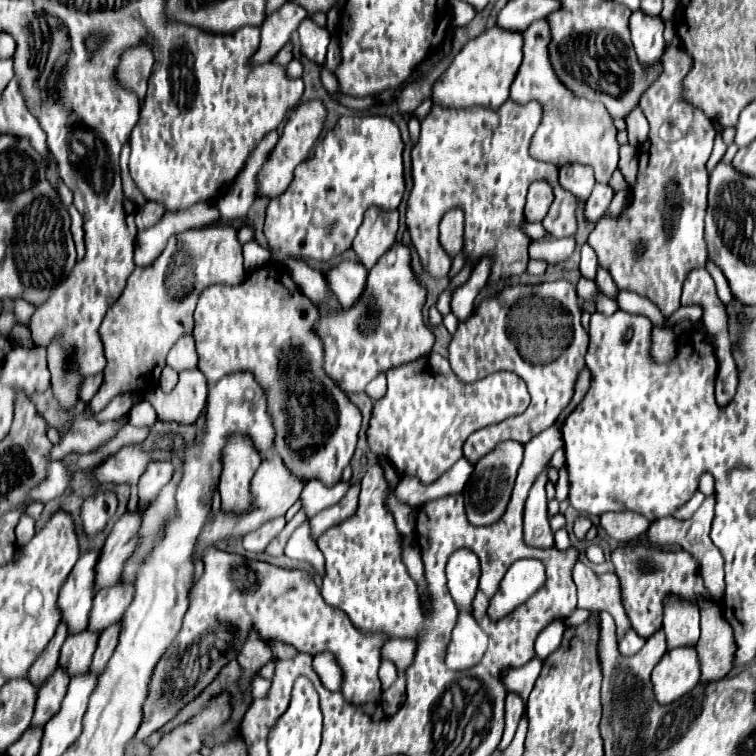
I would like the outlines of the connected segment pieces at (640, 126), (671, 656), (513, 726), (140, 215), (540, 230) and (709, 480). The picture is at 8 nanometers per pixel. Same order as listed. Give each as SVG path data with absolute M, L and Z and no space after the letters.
M634 108L634 112L628 114L624 120L626 120L626 132L628 132L630 146L634 146L634 148L642 146L648 138L648 120L642 114L642 110Z
M696 646L668 650L652 672L654 694L660 704L670 704L690 692L700 680L700 662Z
M508 692L505 699L505 729L497 753L502 753L513 740L524 709L521 696L515 692Z
M146 202L146 204L136 212L136 226L138 226L138 230L146 230L146 228L154 226L154 224L164 216L164 212L166 212L164 204Z
M525 222L522 224L522 231L532 240L541 239L548 235L541 223Z
M704 473L698 482L698 490L705 496L714 494L714 478L710 473Z

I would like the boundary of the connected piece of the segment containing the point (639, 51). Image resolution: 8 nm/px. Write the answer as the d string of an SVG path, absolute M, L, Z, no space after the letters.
M642 10L632 12L630 16L630 36L636 50L636 56L644 68L650 68L658 62L664 52L664 22L658 16L646 16Z

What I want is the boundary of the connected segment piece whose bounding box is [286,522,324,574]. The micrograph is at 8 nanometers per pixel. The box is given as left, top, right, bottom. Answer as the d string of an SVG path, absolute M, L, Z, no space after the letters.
M304 522L296 532L290 536L286 544L286 556L296 558L296 560L306 560L310 562L320 574L324 574L324 556L320 548L316 546L316 540L312 538L310 532L310 522Z

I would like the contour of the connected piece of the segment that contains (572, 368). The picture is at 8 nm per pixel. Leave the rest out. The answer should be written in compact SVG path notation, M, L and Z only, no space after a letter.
M566 280L536 286L510 284L498 296L484 298L472 316L460 322L450 342L450 366L462 382L476 382L500 370L516 372L526 382L532 400L524 414L508 418L500 426L474 432L464 444L464 458L476 464L496 444L504 440L528 444L528 440L552 426L572 398L576 374L584 368L586 350L588 332L580 324L580 304L574 284Z

